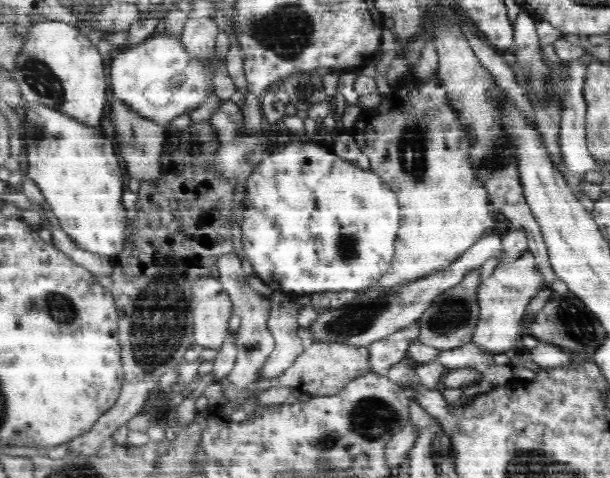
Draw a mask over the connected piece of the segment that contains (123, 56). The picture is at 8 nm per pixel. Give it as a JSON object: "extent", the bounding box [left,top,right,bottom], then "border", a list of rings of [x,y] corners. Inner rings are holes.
{"extent":[108,31,218,127],"border":[[[165,31],[153,34],[144,42],[113,55],[108,83],[110,98],[120,100],[138,116],[167,127],[176,117],[200,108],[214,94],[212,80],[218,62],[214,53],[211,56],[214,56],[211,66],[204,67],[204,63],[188,54],[180,39],[172,38]]]}

